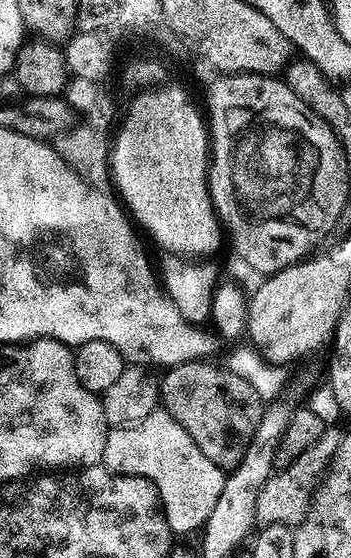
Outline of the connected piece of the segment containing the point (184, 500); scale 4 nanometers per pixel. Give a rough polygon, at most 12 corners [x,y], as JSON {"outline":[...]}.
{"outline":[[164,411],[110,428],[103,465],[154,485],[174,534],[227,476]]}

